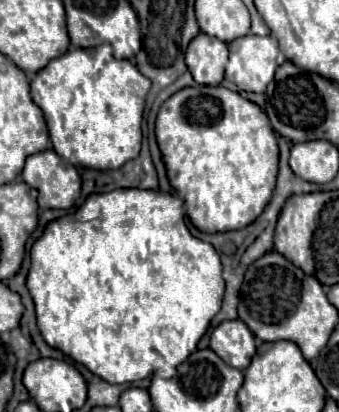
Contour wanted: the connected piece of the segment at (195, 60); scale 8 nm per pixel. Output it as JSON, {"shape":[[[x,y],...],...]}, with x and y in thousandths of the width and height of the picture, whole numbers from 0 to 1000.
{"shape":[[[590,78],[549,121],[549,160],[584,204],[643,209],[673,150],[667,102]]]}

